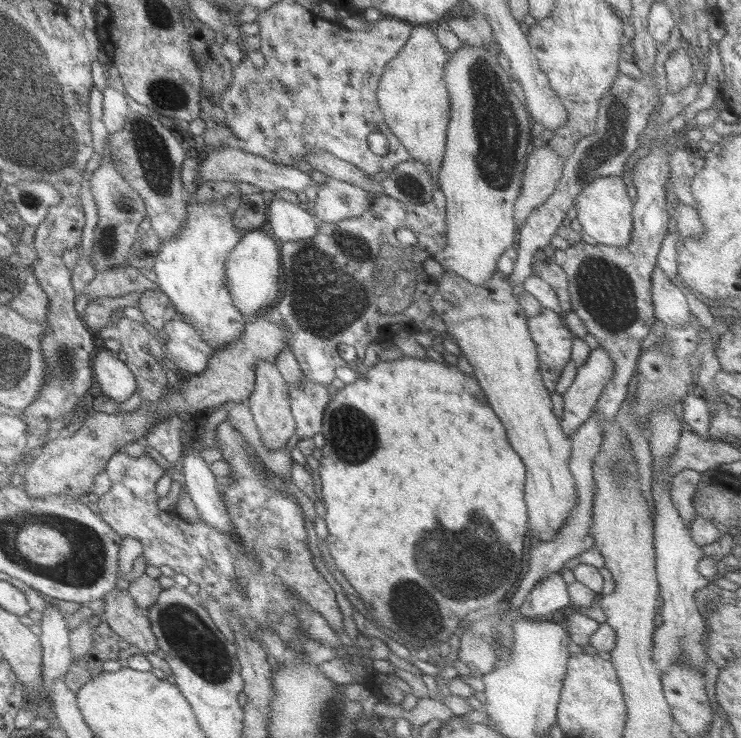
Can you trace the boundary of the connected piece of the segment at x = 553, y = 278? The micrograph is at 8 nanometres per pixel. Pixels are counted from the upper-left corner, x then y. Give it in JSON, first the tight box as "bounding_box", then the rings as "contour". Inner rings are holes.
{"bounding_box":[533,255,572,314],"contour":[[[542,255],[535,260],[533,270],[534,276],[538,276],[556,292],[560,307],[562,307],[562,314],[572,311],[572,304],[568,293],[567,275],[564,270]]]}

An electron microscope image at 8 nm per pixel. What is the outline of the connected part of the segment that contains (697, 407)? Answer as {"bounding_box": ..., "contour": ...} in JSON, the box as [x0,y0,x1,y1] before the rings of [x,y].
{"bounding_box":[682,394,712,440],"contour":[[[688,394],[682,400],[682,406],[683,430],[693,432],[700,438],[704,438],[704,440],[711,440],[708,430],[712,414],[710,414],[710,408],[706,404],[706,400],[703,397]]]}

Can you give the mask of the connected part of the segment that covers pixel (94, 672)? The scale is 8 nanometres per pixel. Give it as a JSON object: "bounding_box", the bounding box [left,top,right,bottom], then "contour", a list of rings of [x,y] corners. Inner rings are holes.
{"bounding_box":[63,649,104,695],"contour":[[[90,649],[89,652],[82,656],[78,661],[73,661],[63,676],[63,680],[68,689],[76,695],[81,686],[84,686],[88,680],[96,678],[100,674],[104,658],[102,658],[102,650]],[[98,653],[98,658],[97,658]]]}

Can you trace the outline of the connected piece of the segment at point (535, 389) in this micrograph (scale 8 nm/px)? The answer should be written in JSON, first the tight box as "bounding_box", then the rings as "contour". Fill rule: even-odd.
{"bounding_box":[430,270,578,542],"contour":[[[445,270],[441,277],[442,280],[437,282],[436,293],[430,300],[430,307],[448,326],[446,333],[450,334],[454,342],[460,346],[464,357],[472,366],[474,378],[481,386],[486,400],[490,402],[490,408],[502,421],[510,446],[522,459],[526,467],[524,501],[530,534],[542,542],[548,542],[558,534],[558,530],[572,514],[572,508],[576,507],[578,501],[578,494],[572,471],[569,469],[571,439],[564,433],[559,418],[552,411],[550,393],[538,371],[537,346],[528,330],[528,316],[524,314],[524,309],[513,296],[509,276],[497,270],[492,274],[490,281],[481,286],[473,286],[450,270]]]}

